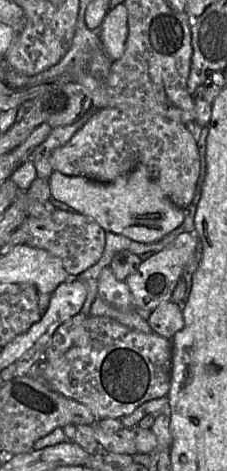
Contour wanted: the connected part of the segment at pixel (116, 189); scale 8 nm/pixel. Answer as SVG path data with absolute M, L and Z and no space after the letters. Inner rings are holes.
M137 167L109 183L98 183L81 176L53 171L51 195L82 215L92 218L105 231L123 235L140 243L155 243L180 226L184 210L175 206L153 181L146 167Z

